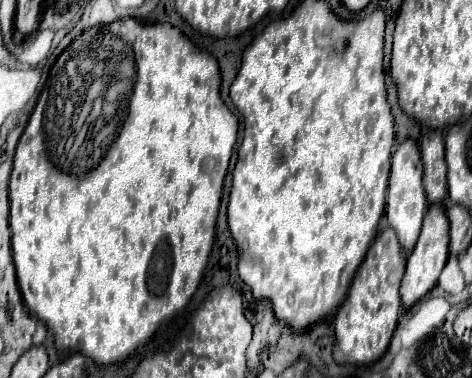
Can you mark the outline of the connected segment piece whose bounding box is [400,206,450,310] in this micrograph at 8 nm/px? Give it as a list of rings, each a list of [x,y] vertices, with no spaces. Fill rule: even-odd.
[[[430,206],[428,214],[424,216],[424,224],[422,224],[422,232],[420,232],[420,238],[416,242],[416,248],[408,256],[406,272],[402,278],[400,296],[402,296],[402,306],[406,310],[412,308],[418,300],[422,300],[438,284],[438,276],[440,276],[440,272],[448,260],[448,242],[450,242],[450,228],[448,228],[446,212],[440,206]]]

